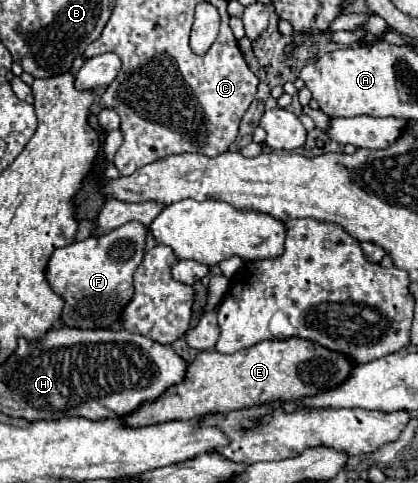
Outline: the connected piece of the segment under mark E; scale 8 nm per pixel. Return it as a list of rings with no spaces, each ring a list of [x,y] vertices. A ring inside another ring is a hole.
[[[297,337],[285,341],[263,341],[233,355],[225,355],[215,349],[201,351],[187,367],[183,383],[171,385],[159,399],[143,403],[131,415],[123,417],[123,425],[147,427],[163,421],[191,419],[209,411],[229,413],[271,401],[287,401],[315,395],[343,383],[351,367],[353,365],[351,361],[347,361],[347,357],[339,357],[339,353],[331,353],[329,349],[311,345],[311,341],[303,341]]]

